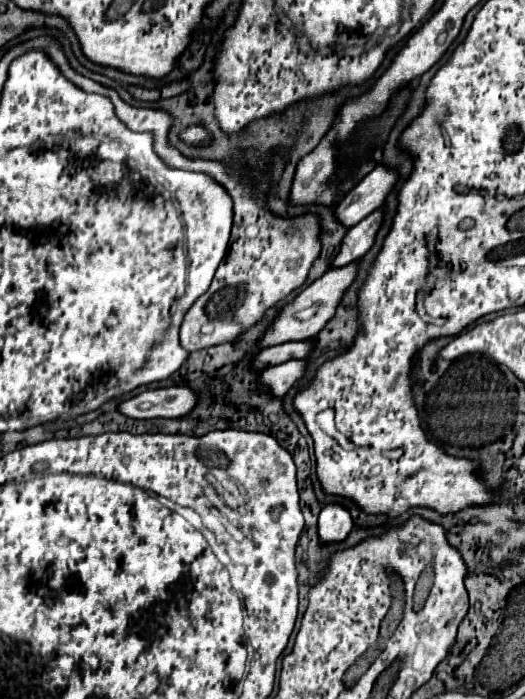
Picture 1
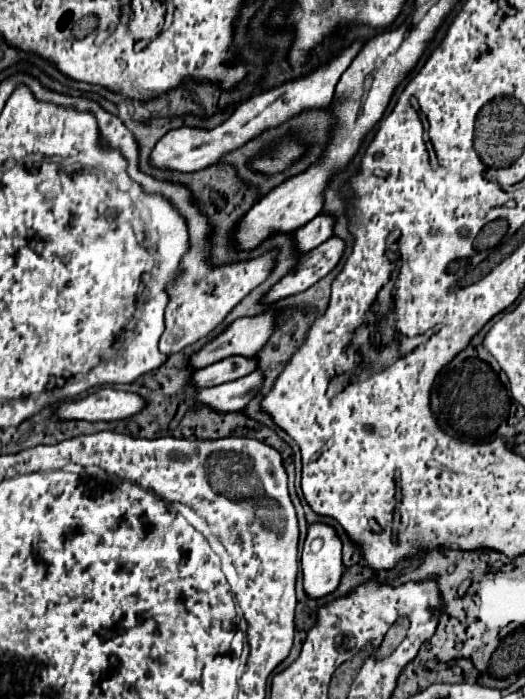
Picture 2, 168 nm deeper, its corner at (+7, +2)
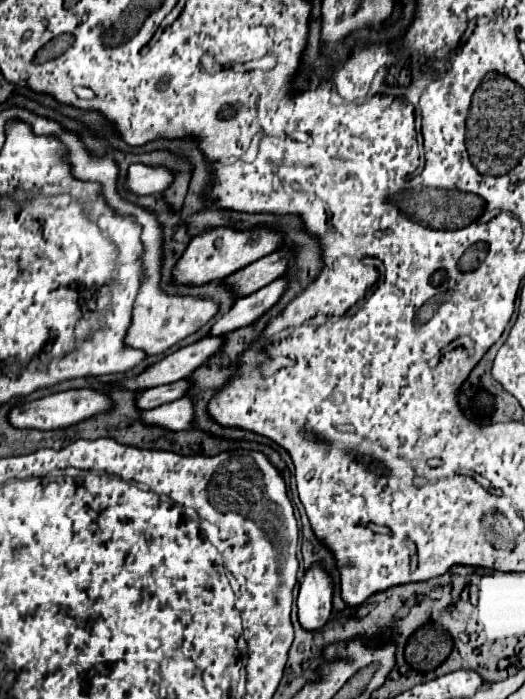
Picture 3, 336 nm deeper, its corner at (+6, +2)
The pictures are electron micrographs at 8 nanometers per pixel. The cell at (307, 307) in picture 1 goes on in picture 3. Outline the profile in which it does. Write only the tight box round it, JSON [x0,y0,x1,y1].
[124,336,226,390]

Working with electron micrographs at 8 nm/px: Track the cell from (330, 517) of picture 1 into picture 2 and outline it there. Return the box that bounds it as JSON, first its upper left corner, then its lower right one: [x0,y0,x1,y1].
[301,524,341,598]

